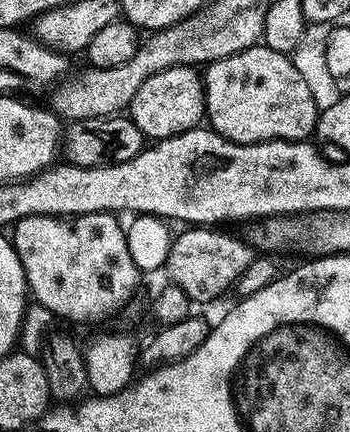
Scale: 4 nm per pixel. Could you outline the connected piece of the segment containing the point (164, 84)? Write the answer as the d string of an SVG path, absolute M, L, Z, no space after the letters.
M181 66L148 76L146 82L138 86L126 112L138 126L138 130L142 130L144 137L152 142L165 140L197 127L205 115L201 73L195 67Z

